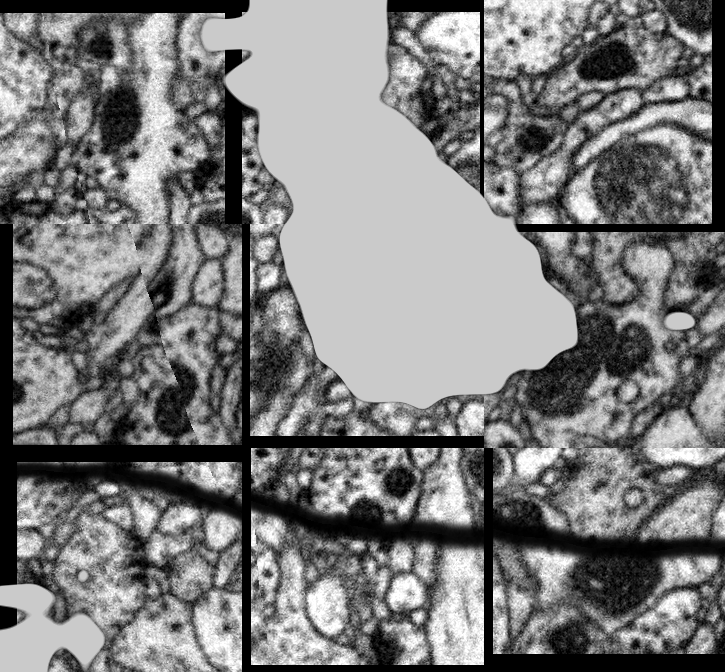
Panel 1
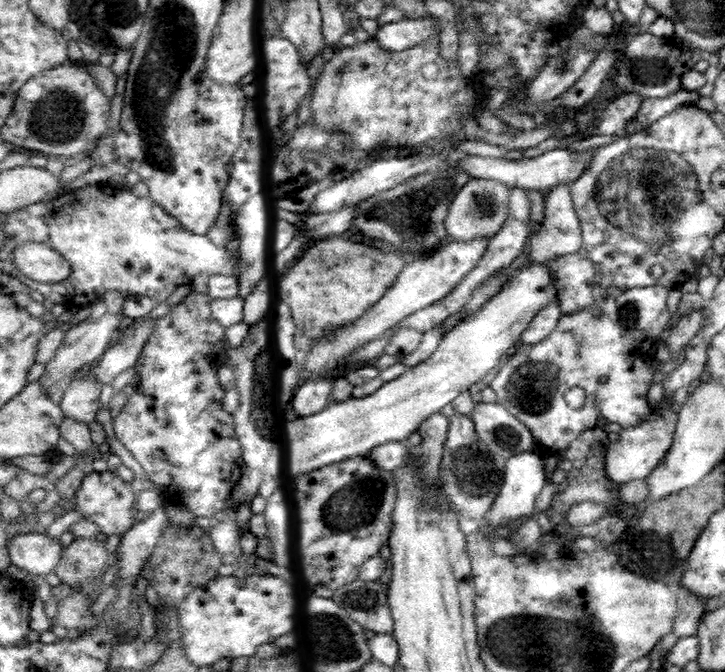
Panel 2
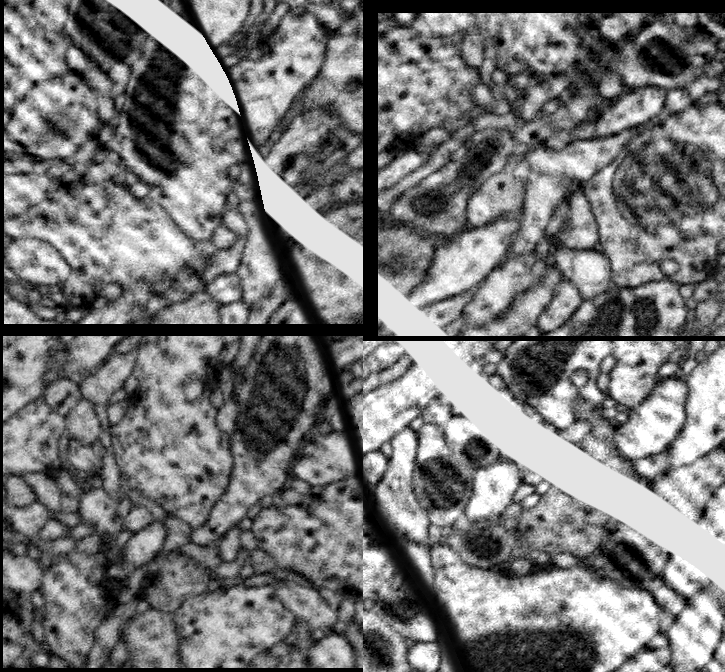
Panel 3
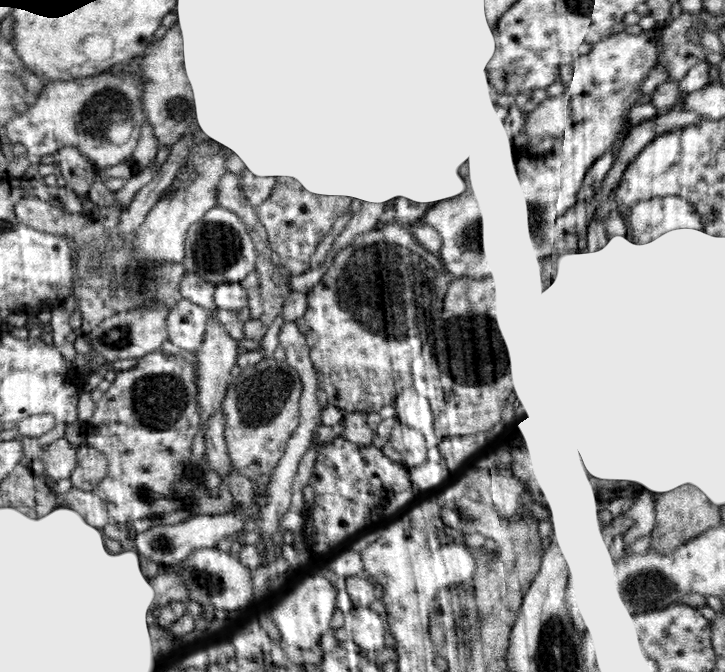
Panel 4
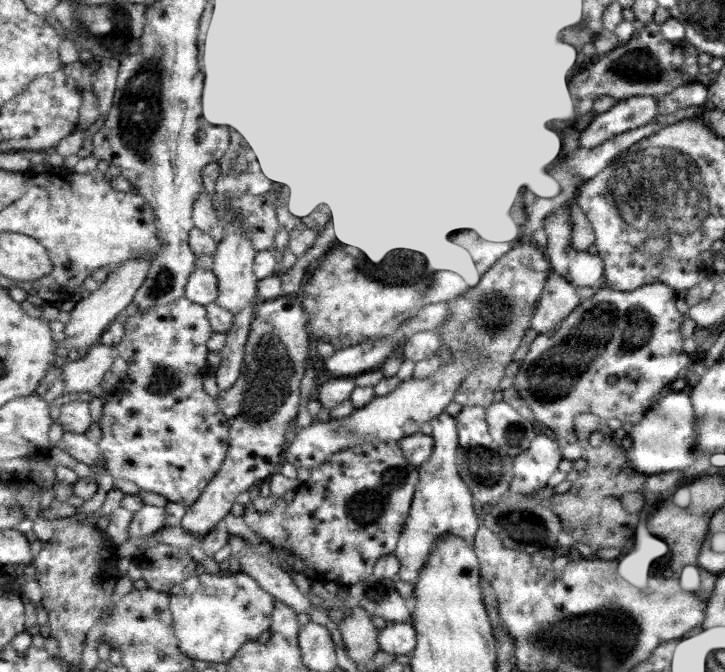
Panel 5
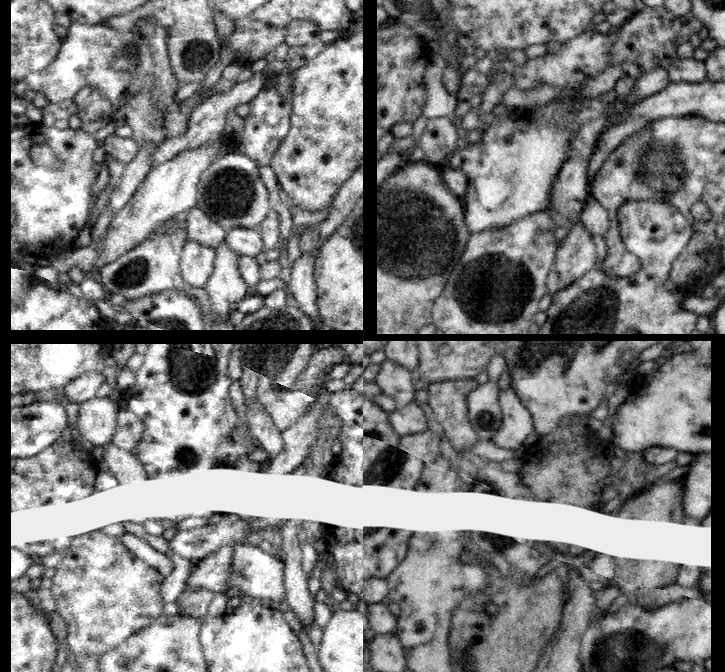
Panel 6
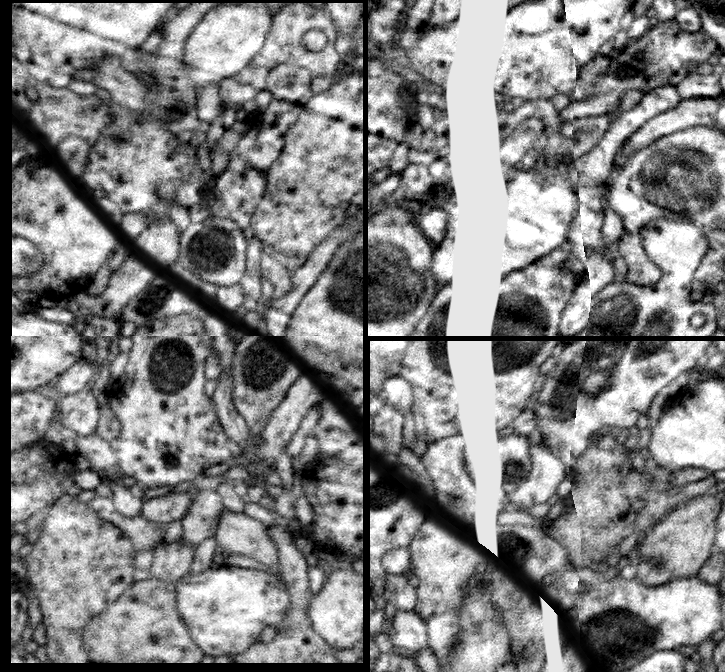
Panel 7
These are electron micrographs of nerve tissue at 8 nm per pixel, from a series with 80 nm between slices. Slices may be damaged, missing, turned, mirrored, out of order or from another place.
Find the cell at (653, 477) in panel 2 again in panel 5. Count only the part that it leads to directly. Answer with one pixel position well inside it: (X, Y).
(722, 398)

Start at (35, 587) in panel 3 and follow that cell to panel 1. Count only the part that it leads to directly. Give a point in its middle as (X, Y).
(28, 544)

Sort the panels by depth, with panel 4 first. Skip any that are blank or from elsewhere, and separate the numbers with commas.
4, 6, 7, 1, 5, 3, 2

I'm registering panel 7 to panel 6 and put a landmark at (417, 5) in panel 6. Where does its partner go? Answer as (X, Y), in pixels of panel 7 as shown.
(395, 52)

